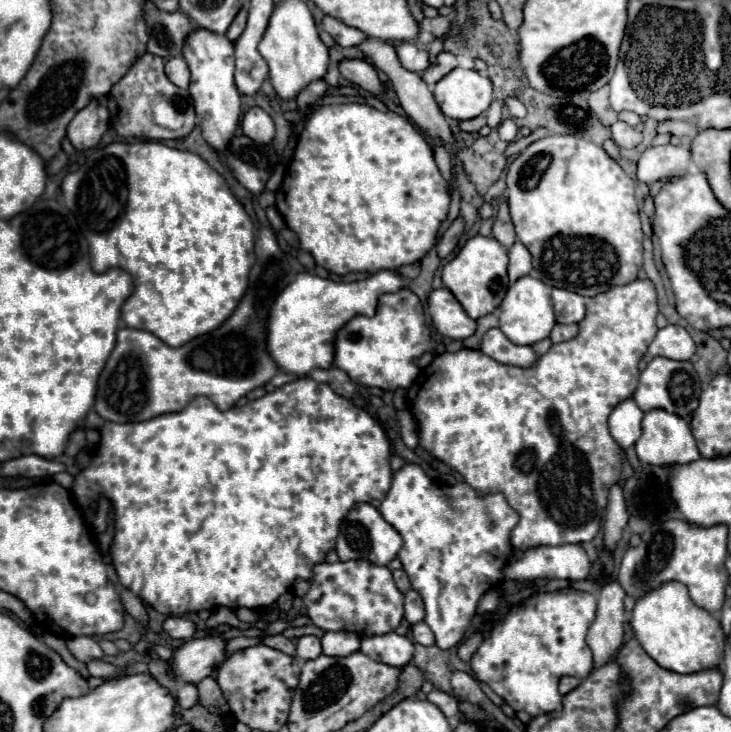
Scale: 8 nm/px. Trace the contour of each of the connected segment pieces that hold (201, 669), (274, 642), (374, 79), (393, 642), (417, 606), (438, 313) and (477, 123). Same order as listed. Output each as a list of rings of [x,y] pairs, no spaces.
[[[206,634],[202,638],[190,638],[184,642],[170,660],[172,672],[192,684],[210,676],[226,662],[226,640],[218,634]]]
[[[282,634],[268,636],[268,638],[264,640],[264,644],[268,644],[270,648],[276,648],[276,650],[288,654],[288,656],[294,656],[294,654],[296,654],[296,646],[294,646],[286,636],[282,636]]]
[[[342,58],[338,62],[338,68],[340,68],[340,74],[358,84],[360,88],[368,90],[370,94],[380,94],[382,92],[382,84],[378,80],[378,74],[376,74],[376,68],[372,64],[368,64],[366,60],[352,60],[352,58]]]
[[[396,632],[384,634],[384,636],[372,636],[372,638],[362,638],[360,652],[364,652],[368,658],[394,666],[394,668],[404,668],[410,664],[414,656],[414,644]]]
[[[416,590],[406,592],[404,608],[406,608],[404,616],[406,616],[406,620],[410,624],[416,624],[416,622],[420,622],[424,618],[424,602],[422,602],[422,598],[420,598],[420,594]]]
[[[448,288],[432,290],[426,298],[426,310],[436,332],[444,338],[464,340],[476,332],[476,320],[472,320],[452,296]]]
[[[476,116],[476,118],[470,118],[470,120],[462,120],[460,122],[460,130],[476,134],[484,124],[486,124],[486,118],[484,116]]]

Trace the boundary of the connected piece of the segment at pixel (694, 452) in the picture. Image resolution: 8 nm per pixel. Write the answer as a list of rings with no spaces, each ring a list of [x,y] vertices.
[[[650,410],[644,414],[642,436],[636,440],[636,452],[642,464],[652,464],[652,466],[678,466],[678,464],[682,466],[700,458],[690,426],[680,416],[664,410]]]

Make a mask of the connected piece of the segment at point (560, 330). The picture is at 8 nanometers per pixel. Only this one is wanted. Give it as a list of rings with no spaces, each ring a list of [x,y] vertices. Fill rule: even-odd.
[[[556,324],[554,328],[552,328],[552,332],[550,332],[550,340],[554,342],[554,344],[558,344],[558,342],[566,342],[566,340],[570,340],[570,338],[574,338],[578,334],[578,326],[576,324]]]

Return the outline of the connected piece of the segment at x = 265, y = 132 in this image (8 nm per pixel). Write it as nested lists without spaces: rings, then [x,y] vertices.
[[[254,106],[242,118],[242,132],[258,144],[270,144],[274,138],[274,122],[268,112]]]

